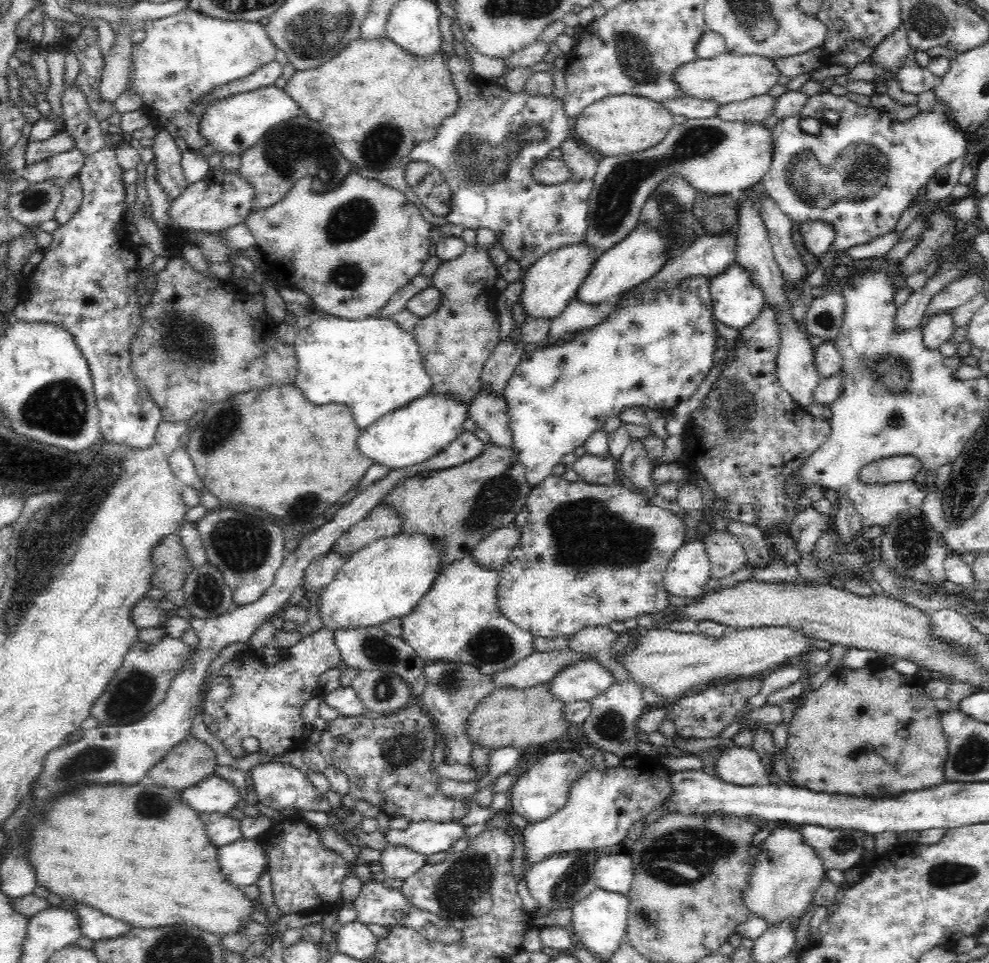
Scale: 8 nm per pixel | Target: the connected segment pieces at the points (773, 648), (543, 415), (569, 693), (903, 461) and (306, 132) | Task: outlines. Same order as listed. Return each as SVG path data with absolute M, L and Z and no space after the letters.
M761 625L759 628L733 630L734 634L720 638L704 638L699 633L680 633L674 630L649 628L641 642L621 662L628 670L629 678L636 684L650 688L664 698L680 697L687 690L705 684L714 678L744 676L780 666L790 658L804 654L810 648L810 636L792 625Z
M692 276L686 277L679 283L658 287L657 289L652 287L641 291L627 291L612 297L609 301L611 311L605 316L605 319L593 325L592 328L576 331L576 336L572 339L572 342L568 342L564 346L548 346L548 348L544 349L532 347L526 350L508 385L505 386L503 398L507 405L509 428L513 433L512 449L516 458L524 465L526 481L530 488L534 488L540 482L544 482L543 480L552 474L552 468L561 463L562 456L570 454L578 446L582 446L586 439L590 438L592 432L596 432L598 428L603 428L608 418L622 416L623 412L630 411L631 408L646 411L650 409L648 406L652 409L660 410L666 415L666 410L673 410L674 406L678 406L680 402L686 402L697 391L706 374L709 374L709 371L713 368L714 353L716 352L716 346L714 346L716 330L714 330L714 324L712 324L713 306L709 286L710 277Z
M584 659L560 671L549 683L555 697L572 704L592 700L615 682L612 673L595 659Z
M893 456L863 466L859 479L863 484L880 485L914 481L921 468L922 463L915 456Z
M302 110L290 120L277 124L241 155L241 167L238 172L254 185L255 200L252 211L270 208L280 202L284 195L304 177L311 179L312 192L324 194L331 191L350 174L350 164L336 150L332 138L322 130L315 120L308 118Z

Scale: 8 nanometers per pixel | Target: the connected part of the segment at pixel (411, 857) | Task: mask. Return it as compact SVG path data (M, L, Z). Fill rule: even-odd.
M388 844L381 854L379 864L384 875L390 879L406 881L424 866L428 866L424 854L416 853L416 850L408 849L408 846Z

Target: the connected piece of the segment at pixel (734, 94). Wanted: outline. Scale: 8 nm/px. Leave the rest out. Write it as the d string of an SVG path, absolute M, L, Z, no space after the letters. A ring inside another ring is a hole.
M724 53L716 58L694 59L676 70L676 81L690 97L718 101L720 106L766 94L778 82L780 71L772 59L758 55Z

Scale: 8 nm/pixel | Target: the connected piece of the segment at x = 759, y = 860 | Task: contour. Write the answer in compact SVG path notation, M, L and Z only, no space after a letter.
M776 828L761 842L760 854L753 858L751 884L744 895L744 907L770 925L778 925L784 919L800 919L813 904L814 892L825 877L822 860L812 847L804 844L801 832L790 828Z

